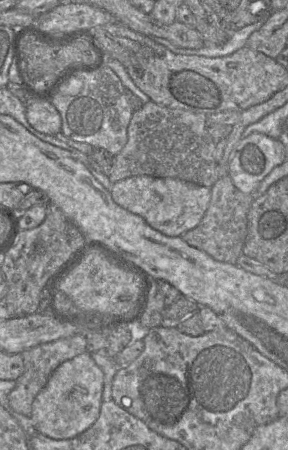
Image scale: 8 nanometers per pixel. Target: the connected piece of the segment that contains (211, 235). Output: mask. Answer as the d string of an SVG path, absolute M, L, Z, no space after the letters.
M229 176L219 178L211 187L211 200L201 222L183 234L182 239L217 261L236 264L247 237L247 214L254 196L238 190Z

